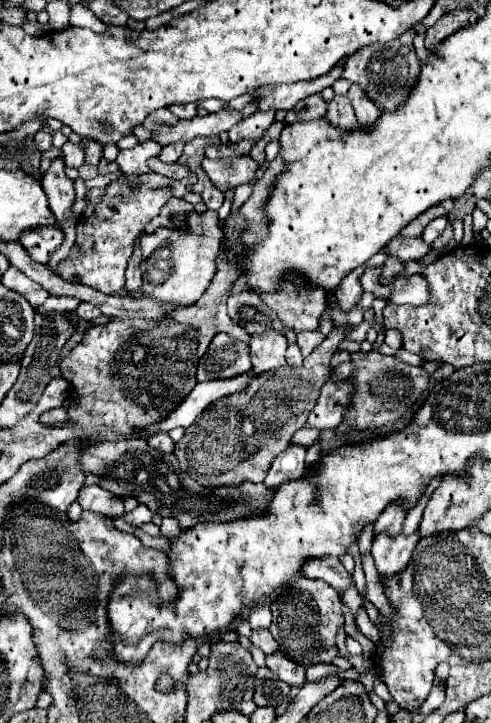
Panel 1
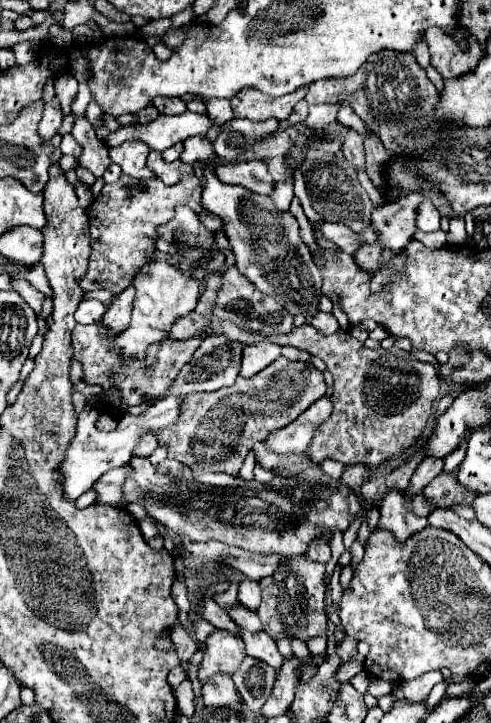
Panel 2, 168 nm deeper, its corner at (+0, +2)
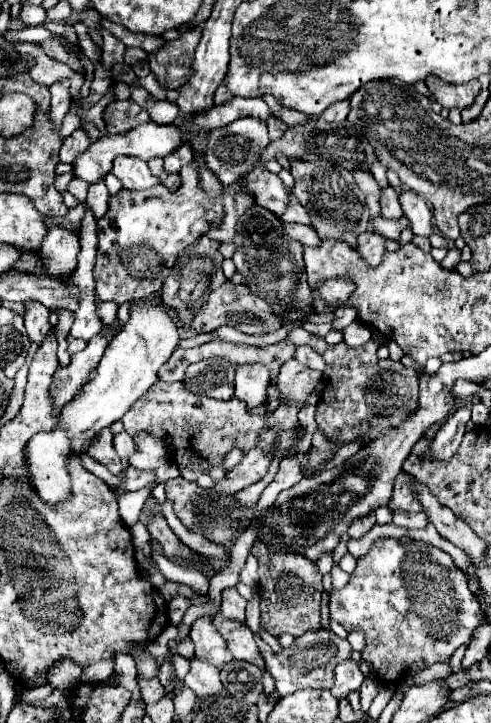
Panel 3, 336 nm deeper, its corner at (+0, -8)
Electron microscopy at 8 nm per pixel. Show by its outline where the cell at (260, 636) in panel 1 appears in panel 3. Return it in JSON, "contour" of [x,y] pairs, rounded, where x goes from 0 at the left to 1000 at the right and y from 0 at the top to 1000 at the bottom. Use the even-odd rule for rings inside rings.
{"contour":[[[477,811],[452,816],[452,838],[448,838],[448,846],[460,855],[473,855],[473,858],[497,863],[497,841],[501,841],[501,830],[485,822],[485,816]]]}

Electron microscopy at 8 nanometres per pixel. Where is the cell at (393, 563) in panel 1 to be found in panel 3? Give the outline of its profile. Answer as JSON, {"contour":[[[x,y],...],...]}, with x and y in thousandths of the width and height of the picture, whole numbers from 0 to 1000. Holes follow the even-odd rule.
{"contour":[[[815,653],[807,658],[807,664],[802,664],[802,683],[798,683],[798,692],[790,697],[798,705],[807,705],[807,703],[827,703],[835,708],[855,708],[859,705],[847,683],[839,678],[839,669],[835,669],[839,664],[835,661],[839,658],[827,656],[827,653]]]}

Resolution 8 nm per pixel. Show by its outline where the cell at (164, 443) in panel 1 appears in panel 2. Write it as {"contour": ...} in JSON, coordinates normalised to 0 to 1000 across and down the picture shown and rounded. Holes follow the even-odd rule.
{"contour":[[[297,600],[285,611],[281,611],[281,617],[273,620],[273,631],[305,631],[314,622],[322,620],[322,606],[314,603],[314,600]]]}

